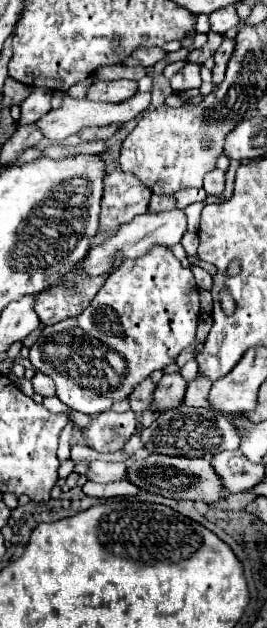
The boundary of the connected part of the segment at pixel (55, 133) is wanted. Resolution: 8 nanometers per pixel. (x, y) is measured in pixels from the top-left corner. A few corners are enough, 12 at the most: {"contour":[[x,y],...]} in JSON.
{"contour":[[139,91],[111,105],[65,95],[35,123],[45,139],[61,141],[83,127],[127,123],[151,95]]}

